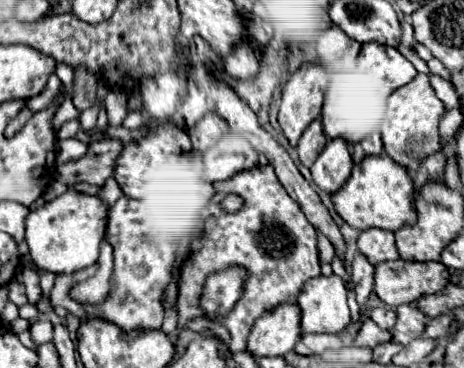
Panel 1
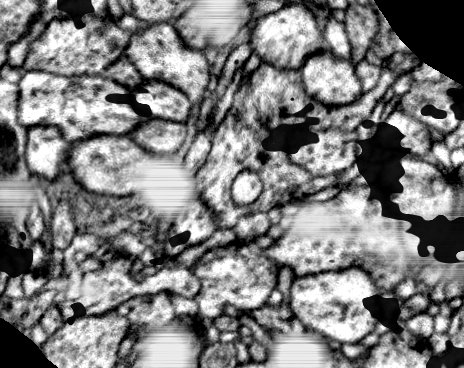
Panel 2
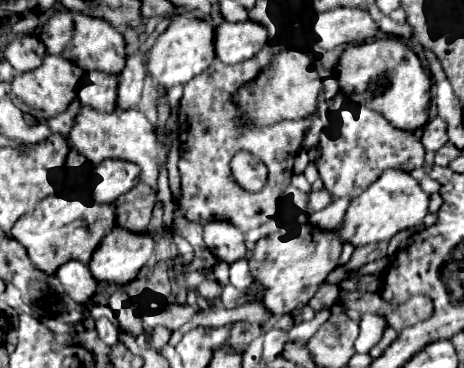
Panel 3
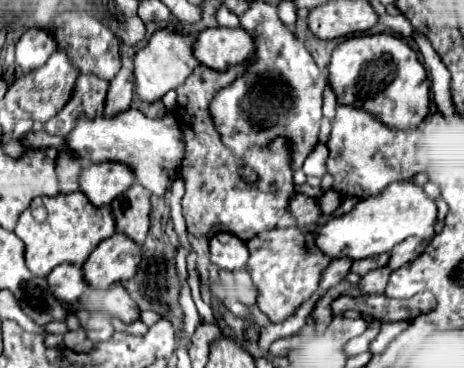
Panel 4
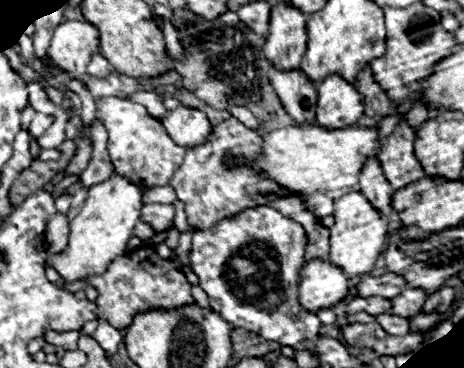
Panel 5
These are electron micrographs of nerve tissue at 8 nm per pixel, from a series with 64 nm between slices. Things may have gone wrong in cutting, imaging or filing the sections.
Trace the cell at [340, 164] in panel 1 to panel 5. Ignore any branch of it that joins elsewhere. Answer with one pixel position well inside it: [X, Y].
[338, 104]

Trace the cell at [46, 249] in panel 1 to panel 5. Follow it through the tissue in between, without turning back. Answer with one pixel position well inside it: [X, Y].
[97, 234]

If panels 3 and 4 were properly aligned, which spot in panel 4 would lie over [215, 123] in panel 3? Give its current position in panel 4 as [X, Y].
[213, 121]

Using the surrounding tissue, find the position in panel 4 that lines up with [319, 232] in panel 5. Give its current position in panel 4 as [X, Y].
[188, 94]

